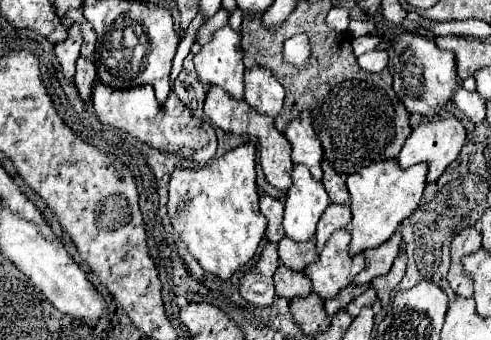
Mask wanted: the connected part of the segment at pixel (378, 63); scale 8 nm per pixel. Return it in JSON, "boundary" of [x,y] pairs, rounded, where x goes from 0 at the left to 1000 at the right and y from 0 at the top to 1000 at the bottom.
{"boundary":[[[784,147],[747,153],[747,159],[731,165],[731,188],[747,212],[772,212],[772,206],[780,206],[788,194],[788,159],[784,159]]]}

